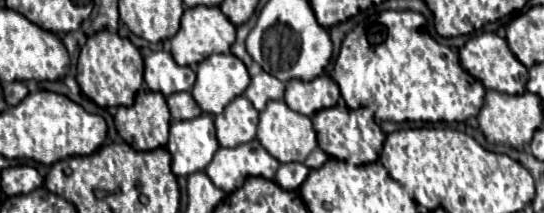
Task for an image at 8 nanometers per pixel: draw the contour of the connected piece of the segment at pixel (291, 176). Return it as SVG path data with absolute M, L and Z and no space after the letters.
M283 163L275 175L275 183L279 183L287 191L297 191L307 175L309 169L303 163Z

